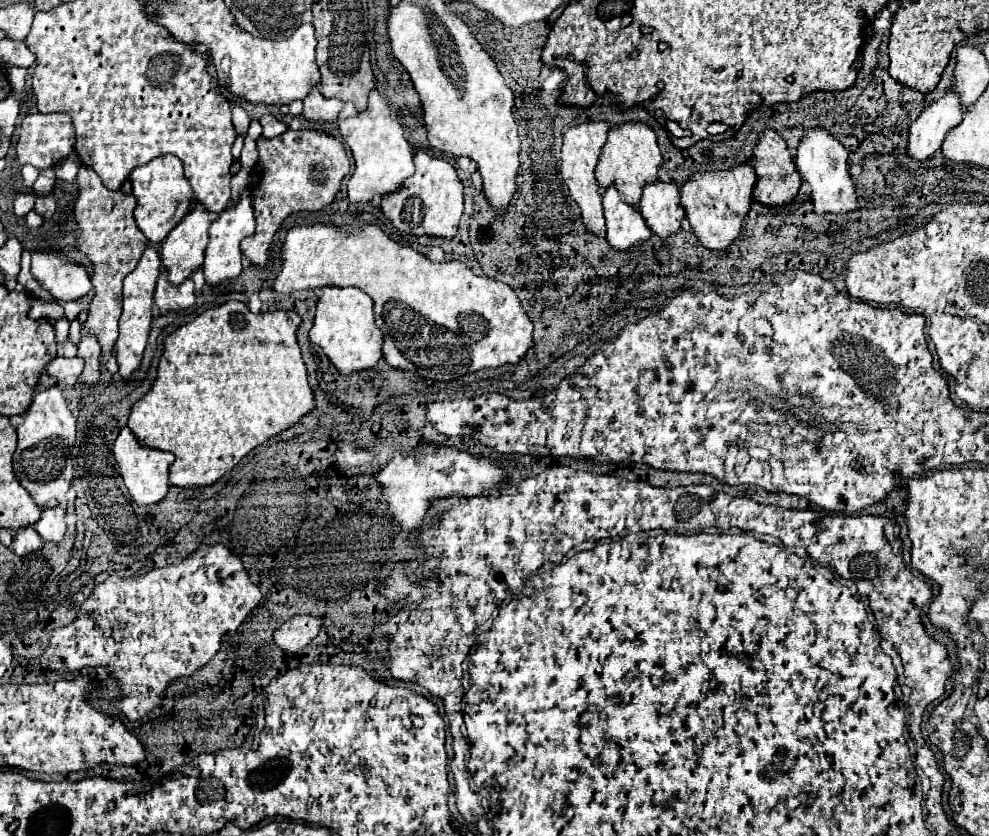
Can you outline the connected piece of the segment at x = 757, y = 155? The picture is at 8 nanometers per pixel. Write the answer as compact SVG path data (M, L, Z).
M766 129L762 133L762 137L760 137L760 141L754 149L754 169L756 169L756 175L758 175L758 181L756 181L756 187L754 187L754 199L758 203L768 205L768 207L780 207L780 205L790 205L798 197L802 179L800 179L800 173L794 167L792 155L790 155L784 139L778 137L776 131Z

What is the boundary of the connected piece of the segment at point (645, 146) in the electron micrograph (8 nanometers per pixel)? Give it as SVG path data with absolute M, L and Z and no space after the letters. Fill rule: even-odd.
M626 123L622 127L612 127L608 131L608 141L604 145L604 153L596 167L596 181L602 189L614 185L626 203L638 207L644 185L658 181L660 165L662 165L662 155L658 149L656 133L644 123Z

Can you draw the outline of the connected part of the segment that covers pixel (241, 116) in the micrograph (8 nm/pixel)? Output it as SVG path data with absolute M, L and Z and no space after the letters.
M234 105L234 109L232 109L232 125L238 135L244 135L250 127L250 115L240 105Z

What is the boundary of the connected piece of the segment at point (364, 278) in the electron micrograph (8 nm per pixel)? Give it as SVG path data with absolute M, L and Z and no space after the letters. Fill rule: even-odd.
M298 225L298 227L294 227L286 233L286 243L282 247L282 271L280 271L278 279L274 281L274 291L290 295L294 291L320 289L320 287L356 287L356 289L362 289L366 295L370 295L374 299L374 305L376 305L376 325L384 331L384 359L388 361L390 367L402 369L402 371L412 371L412 373L416 373L424 379L452 381L452 379L458 379L462 375L468 375L468 373L474 373L474 371L480 371L480 369L488 369L488 367L518 365L526 357L528 349L534 347L532 321L528 319L526 311L522 309L516 293L506 283L500 283L500 281L494 281L494 279L488 279L488 277L478 277L462 261L434 263L428 257L424 257L422 253L414 251L412 247L406 247L406 245L400 245L400 243L392 241L378 225L360 227L356 233L342 233L334 225Z

